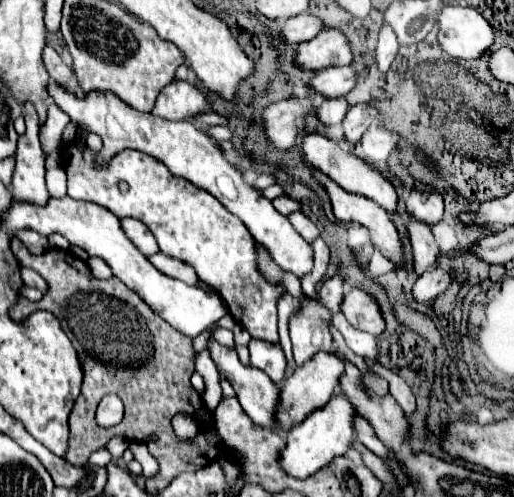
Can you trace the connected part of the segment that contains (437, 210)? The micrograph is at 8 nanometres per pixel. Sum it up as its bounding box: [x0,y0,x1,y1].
[405,191,443,225]

